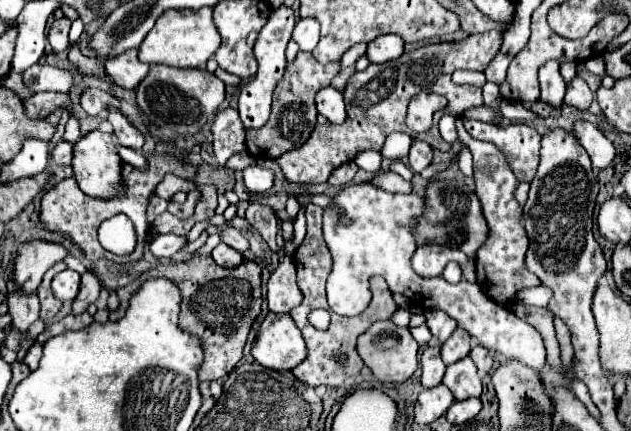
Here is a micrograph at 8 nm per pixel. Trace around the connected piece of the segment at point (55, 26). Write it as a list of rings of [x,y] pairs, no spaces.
[[[61,17],[61,19],[55,19],[49,27],[49,43],[53,47],[55,53],[61,53],[61,51],[67,51],[69,47],[69,27],[71,27],[71,21],[67,17]]]

